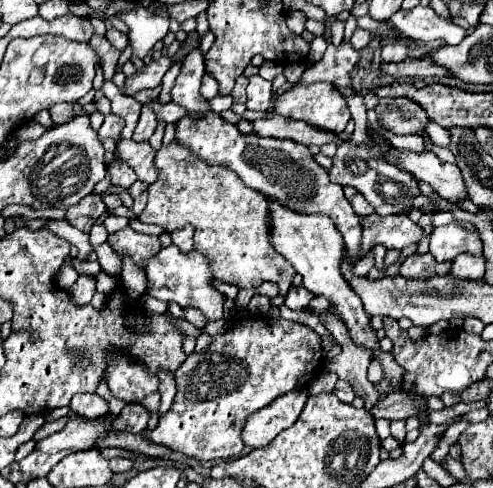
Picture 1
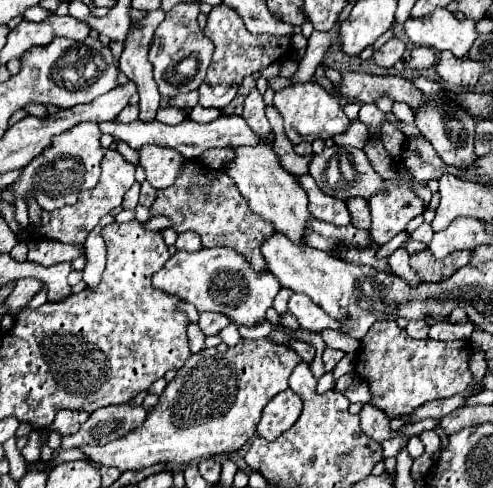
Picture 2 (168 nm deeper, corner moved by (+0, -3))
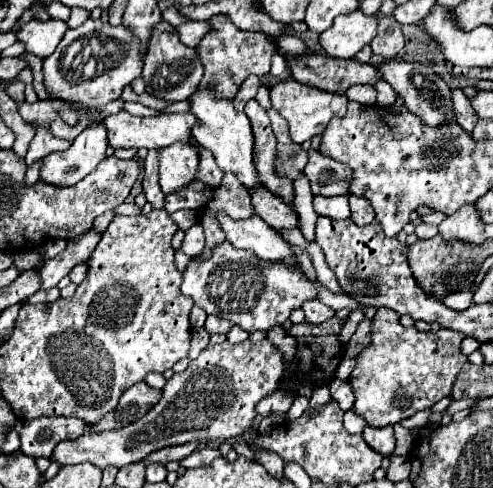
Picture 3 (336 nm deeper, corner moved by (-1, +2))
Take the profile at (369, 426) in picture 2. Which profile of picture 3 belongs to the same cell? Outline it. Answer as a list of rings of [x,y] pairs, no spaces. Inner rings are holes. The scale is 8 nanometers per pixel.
[[[366,425],[362,437],[366,439],[366,443],[372,449],[376,449],[378,453],[382,453],[384,457],[390,457],[392,455],[394,445],[396,445],[394,429],[392,427],[370,427],[370,425]]]

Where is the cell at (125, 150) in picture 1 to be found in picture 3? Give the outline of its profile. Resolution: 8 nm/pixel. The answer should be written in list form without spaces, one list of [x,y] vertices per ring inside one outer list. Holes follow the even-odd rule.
[[[174,143],[158,149],[160,159],[160,187],[172,193],[194,181],[198,169],[198,149],[188,143]]]

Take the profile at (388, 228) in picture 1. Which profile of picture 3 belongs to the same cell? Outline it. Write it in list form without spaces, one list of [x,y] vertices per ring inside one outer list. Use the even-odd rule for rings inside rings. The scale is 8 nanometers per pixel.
[[[262,187],[250,191],[250,195],[258,217],[262,217],[270,227],[274,227],[276,231],[298,227],[298,213],[292,203],[286,203],[284,199],[276,199],[276,195],[264,191]]]

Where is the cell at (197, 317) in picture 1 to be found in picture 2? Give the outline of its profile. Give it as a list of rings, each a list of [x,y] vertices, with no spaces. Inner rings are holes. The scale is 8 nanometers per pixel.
[[[203,312],[201,318],[199,318],[199,328],[203,330],[205,336],[213,336],[213,334],[219,334],[231,320],[227,316],[221,316],[221,314],[213,314],[213,312]]]

